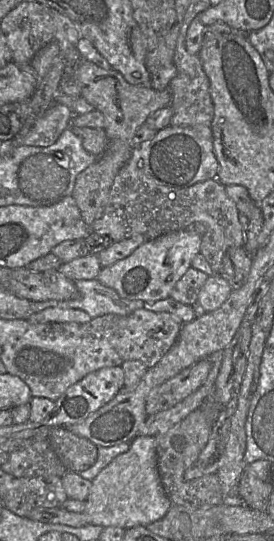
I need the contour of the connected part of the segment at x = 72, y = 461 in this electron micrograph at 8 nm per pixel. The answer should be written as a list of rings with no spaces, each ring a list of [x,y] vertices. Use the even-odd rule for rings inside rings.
[[[52,427],[47,440],[68,472],[85,471],[96,462],[97,446],[66,427]]]

